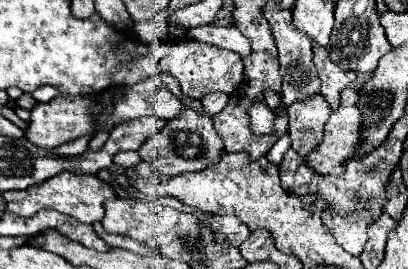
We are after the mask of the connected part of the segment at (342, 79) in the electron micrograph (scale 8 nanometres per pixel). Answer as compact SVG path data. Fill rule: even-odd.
M315 47L315 57L313 57L313 63L319 71L319 77L321 77L321 95L325 97L325 101L331 105L333 111L339 109L341 105L341 89L349 87L353 81L355 81L355 73L347 73L347 71L341 71L331 59L329 59L329 53L327 49L323 47Z

